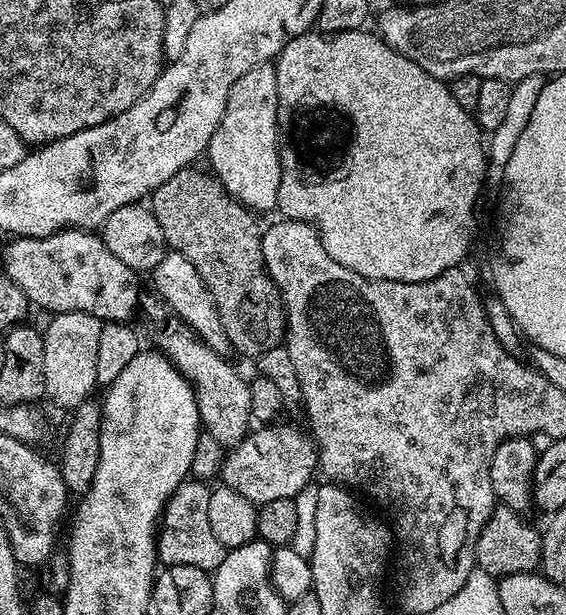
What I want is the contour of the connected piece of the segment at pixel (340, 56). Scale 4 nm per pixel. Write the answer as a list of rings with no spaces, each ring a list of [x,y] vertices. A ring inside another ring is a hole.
[[[371,29],[351,30],[350,32],[342,32],[341,34],[327,35],[323,32],[307,32],[300,34],[295,38],[289,39],[285,46],[281,48],[281,52],[274,59],[276,68],[276,79],[278,80],[278,112],[276,113],[276,125],[278,127],[278,145],[280,148],[280,167],[282,168],[282,176],[278,184],[278,200],[276,201],[279,213],[285,219],[294,222],[306,222],[310,226],[316,227],[316,233],[320,235],[322,244],[326,248],[326,252],[334,260],[338,260],[338,264],[342,264],[346,268],[350,268],[354,272],[358,272],[367,278],[374,280],[394,280],[395,282],[425,282],[434,276],[438,276],[447,270],[457,269],[461,265],[460,261],[468,254],[468,249],[472,246],[472,241],[476,238],[476,201],[480,198],[480,189],[484,186],[484,166],[486,167],[486,142],[482,137],[482,131],[476,125],[475,117],[466,108],[462,108],[454,96],[451,94],[449,87],[443,81],[434,76],[430,76],[430,72],[426,72],[426,68],[422,68],[418,64],[414,64],[414,60],[410,60],[406,56],[402,56],[402,52],[398,52],[394,48],[390,48],[390,44],[386,44],[379,33],[373,32]]]

